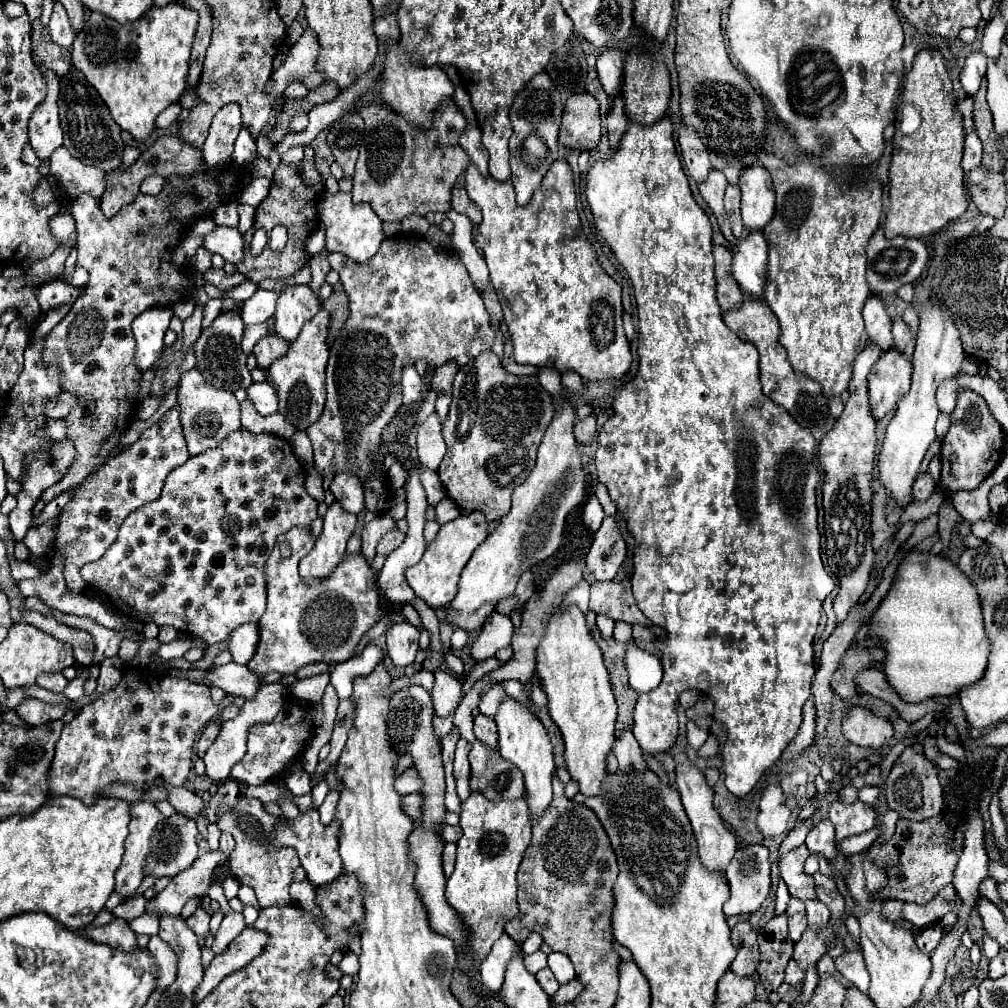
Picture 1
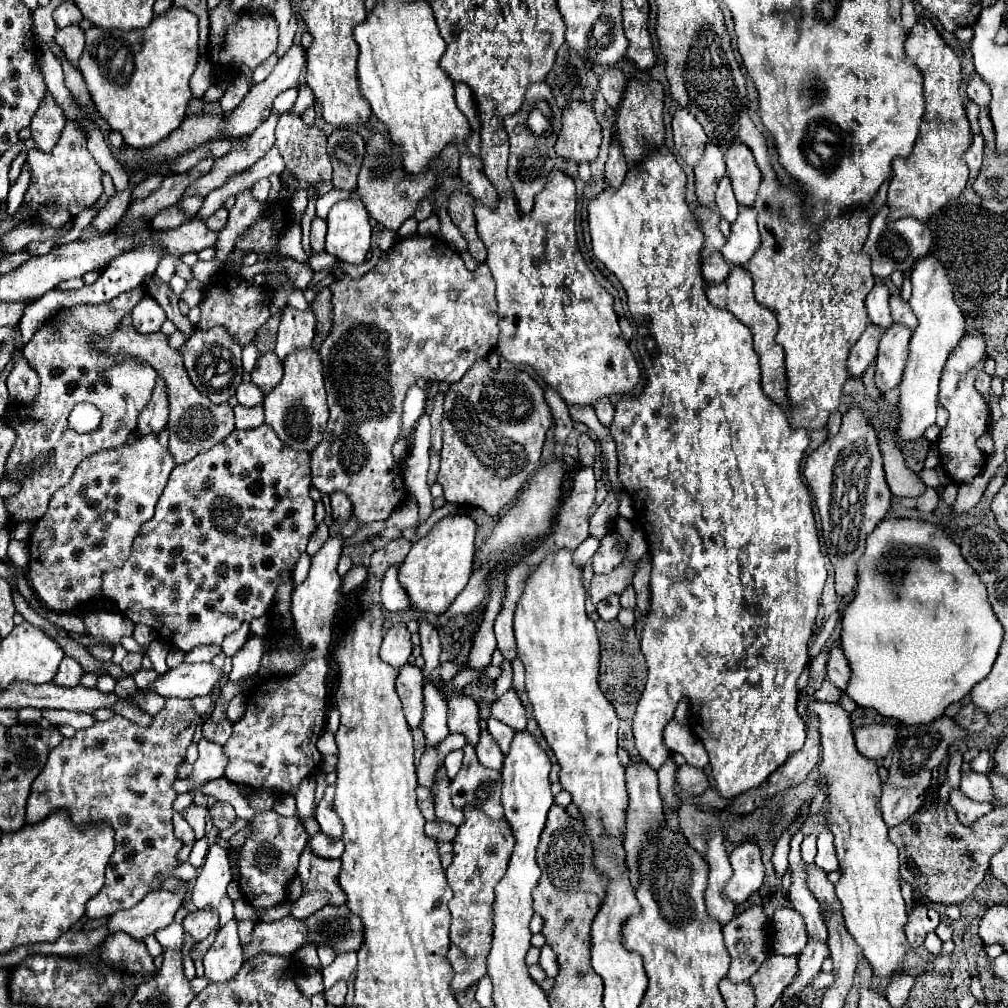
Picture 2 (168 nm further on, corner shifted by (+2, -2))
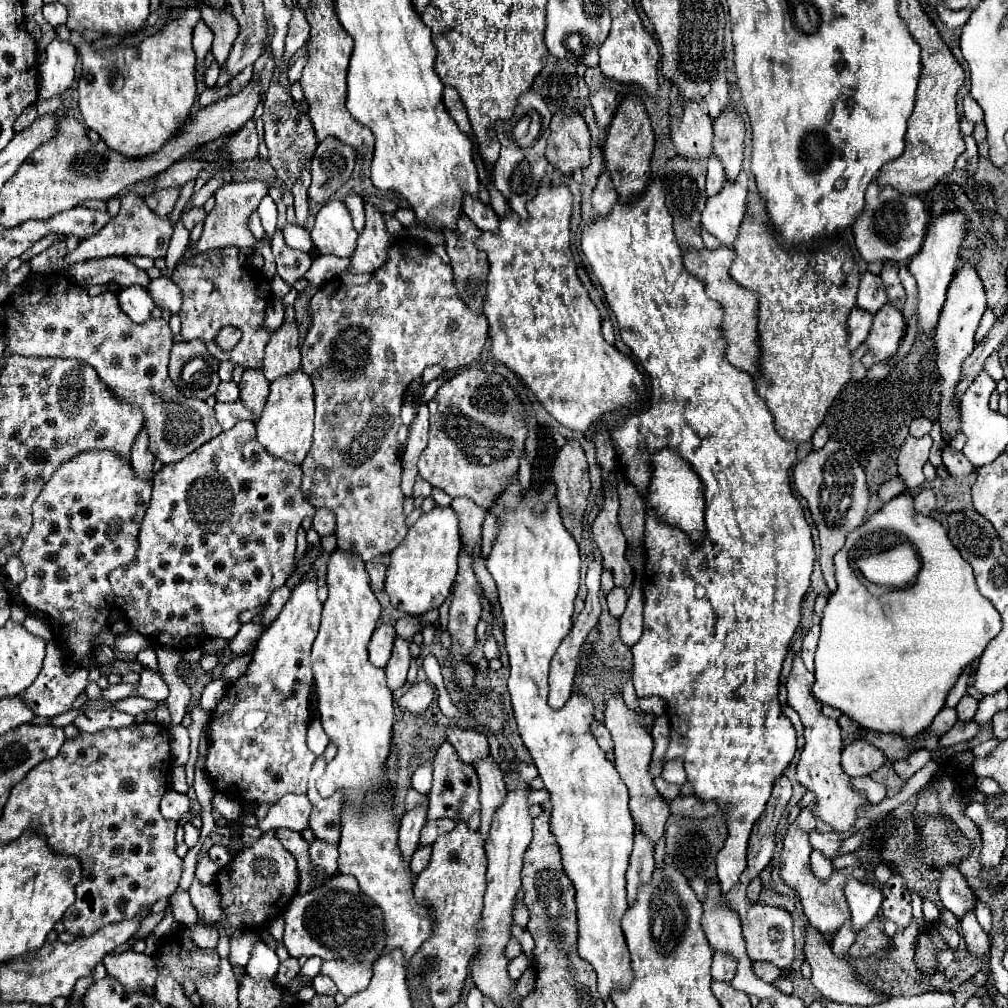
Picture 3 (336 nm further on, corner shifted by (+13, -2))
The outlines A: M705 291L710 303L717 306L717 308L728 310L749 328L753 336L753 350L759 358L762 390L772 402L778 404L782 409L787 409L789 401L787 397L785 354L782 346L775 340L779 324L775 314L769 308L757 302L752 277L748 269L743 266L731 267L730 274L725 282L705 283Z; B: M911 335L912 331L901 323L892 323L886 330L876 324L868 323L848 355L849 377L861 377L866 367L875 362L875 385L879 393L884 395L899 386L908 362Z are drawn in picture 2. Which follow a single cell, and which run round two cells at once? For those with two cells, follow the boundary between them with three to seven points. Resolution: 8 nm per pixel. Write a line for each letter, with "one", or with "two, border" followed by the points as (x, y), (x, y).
A: one
B: two, border (883, 330), (877, 343), (875, 361)

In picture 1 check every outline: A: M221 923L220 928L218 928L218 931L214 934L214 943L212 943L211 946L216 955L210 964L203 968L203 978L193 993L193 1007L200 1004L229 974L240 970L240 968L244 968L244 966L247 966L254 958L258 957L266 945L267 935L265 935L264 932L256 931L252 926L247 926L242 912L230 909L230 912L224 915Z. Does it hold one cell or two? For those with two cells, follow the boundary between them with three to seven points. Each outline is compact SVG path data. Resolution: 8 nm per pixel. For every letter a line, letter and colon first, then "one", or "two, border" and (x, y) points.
A: two, border (247, 926), (223, 951), (216, 955)

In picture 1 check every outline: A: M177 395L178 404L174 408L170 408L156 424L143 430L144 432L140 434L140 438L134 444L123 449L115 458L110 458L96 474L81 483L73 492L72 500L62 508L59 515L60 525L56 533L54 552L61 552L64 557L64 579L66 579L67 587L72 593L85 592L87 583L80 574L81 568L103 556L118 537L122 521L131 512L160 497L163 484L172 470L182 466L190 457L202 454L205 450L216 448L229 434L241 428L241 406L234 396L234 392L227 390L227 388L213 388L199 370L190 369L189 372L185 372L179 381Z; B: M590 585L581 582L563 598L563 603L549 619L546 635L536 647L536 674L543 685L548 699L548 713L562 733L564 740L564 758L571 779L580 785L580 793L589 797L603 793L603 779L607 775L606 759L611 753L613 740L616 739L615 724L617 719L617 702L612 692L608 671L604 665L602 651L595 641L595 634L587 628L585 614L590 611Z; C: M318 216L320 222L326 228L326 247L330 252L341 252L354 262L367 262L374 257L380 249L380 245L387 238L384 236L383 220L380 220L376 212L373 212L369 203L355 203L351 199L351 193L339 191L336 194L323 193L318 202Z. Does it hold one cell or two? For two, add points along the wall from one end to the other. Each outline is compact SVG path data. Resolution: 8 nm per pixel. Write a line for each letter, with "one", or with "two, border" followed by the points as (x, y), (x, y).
A: two, border (179, 404), (182, 433), (187, 452), (191, 456)
B: two, border (560, 607), (565, 608), (572, 604), (584, 615)
C: one

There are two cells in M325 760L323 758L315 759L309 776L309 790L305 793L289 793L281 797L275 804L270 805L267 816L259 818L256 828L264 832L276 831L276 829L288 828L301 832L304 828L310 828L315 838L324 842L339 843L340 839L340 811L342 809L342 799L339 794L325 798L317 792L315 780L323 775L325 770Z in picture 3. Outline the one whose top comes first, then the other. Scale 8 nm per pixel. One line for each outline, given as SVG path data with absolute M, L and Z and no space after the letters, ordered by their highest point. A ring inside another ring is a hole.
M317 758L311 768L309 790L307 790L306 794L312 806L308 827L315 835L315 838L324 842L339 843L341 796L336 794L330 798L325 798L315 788L315 780L321 777L323 770L325 770L325 762L323 758Z
M289 793L270 805L267 816L259 818L256 828L264 832L288 828L301 832L308 828L311 803L305 793Z

